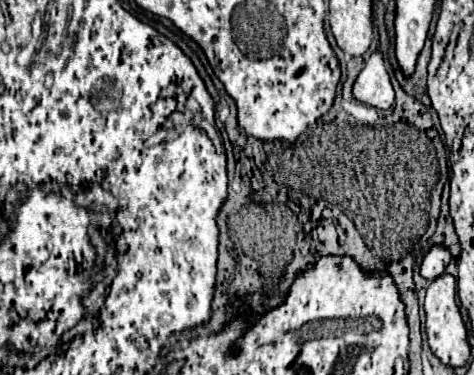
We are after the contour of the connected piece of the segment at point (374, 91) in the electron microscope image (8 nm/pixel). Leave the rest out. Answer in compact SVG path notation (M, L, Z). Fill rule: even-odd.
M374 52L368 60L368 66L362 68L354 82L354 96L362 104L388 110L394 104L394 88L386 72L380 52Z

